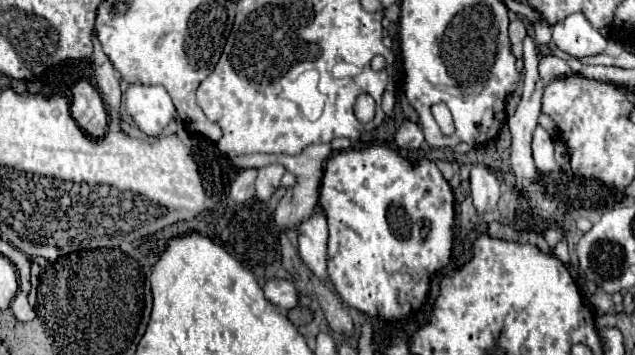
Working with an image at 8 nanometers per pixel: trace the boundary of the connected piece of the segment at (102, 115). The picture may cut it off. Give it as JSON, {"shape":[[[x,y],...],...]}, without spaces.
{"shape":[[[80,81],[72,87],[70,113],[74,121],[90,137],[102,137],[108,129],[108,113],[106,113],[104,101],[88,81]]]}

